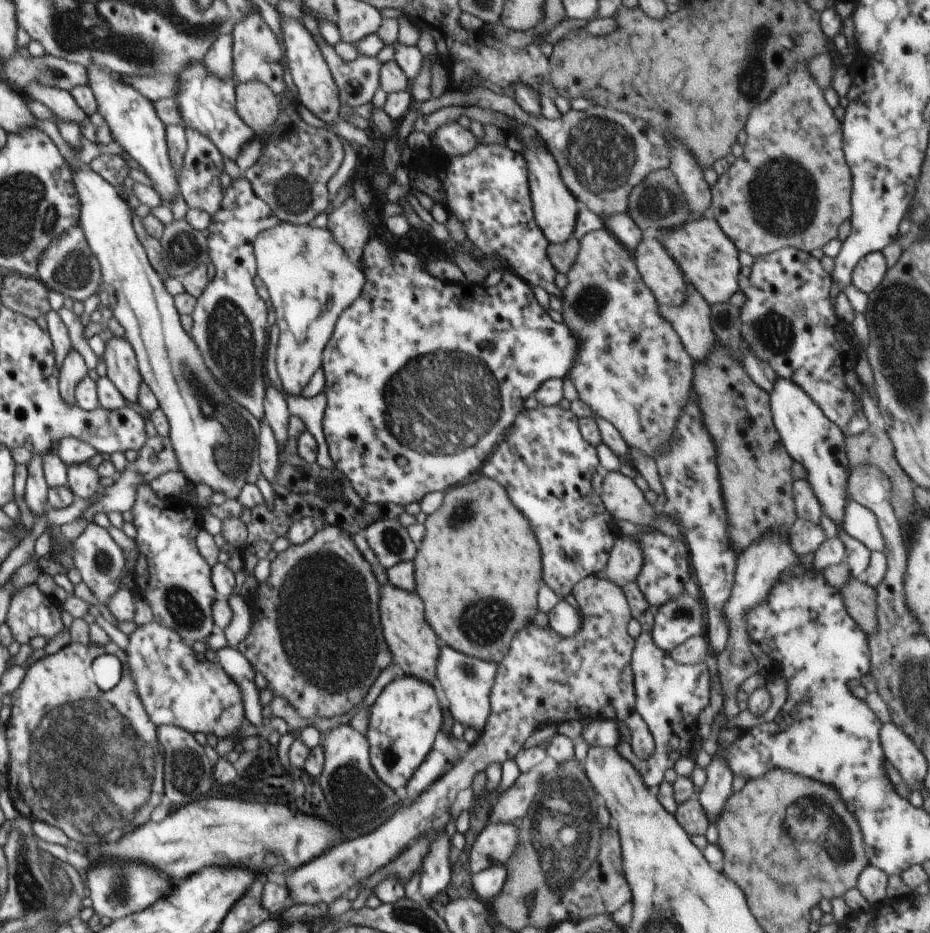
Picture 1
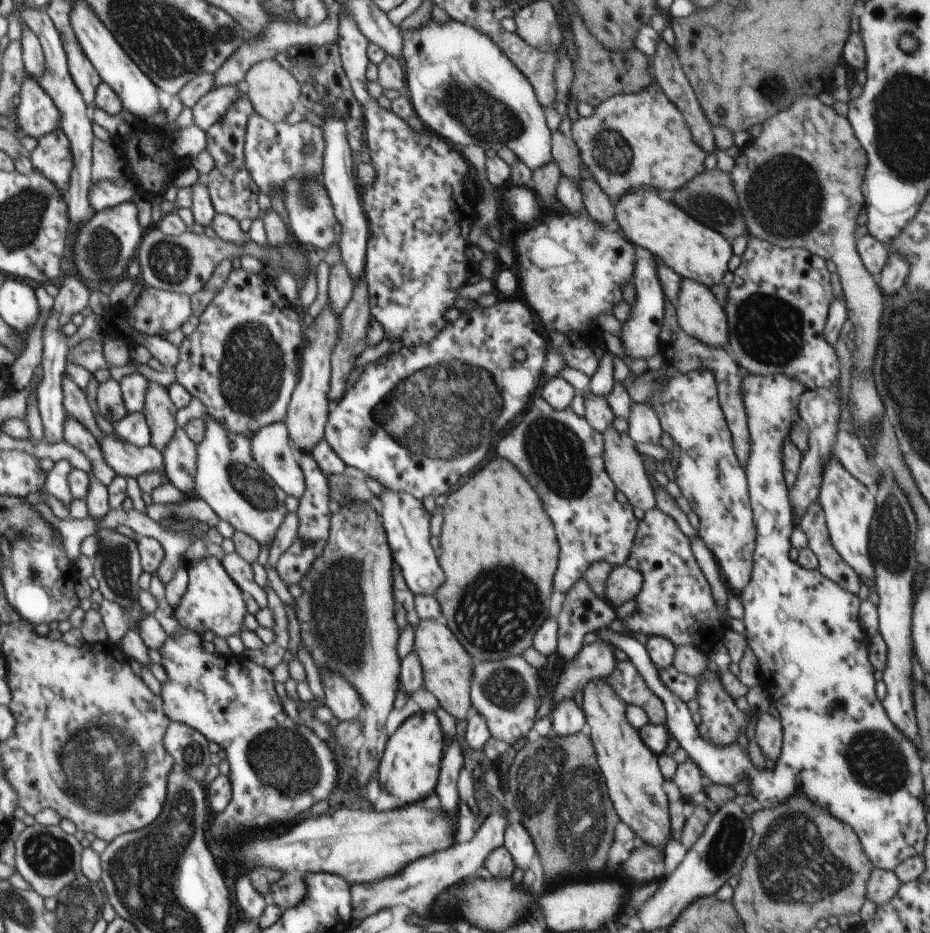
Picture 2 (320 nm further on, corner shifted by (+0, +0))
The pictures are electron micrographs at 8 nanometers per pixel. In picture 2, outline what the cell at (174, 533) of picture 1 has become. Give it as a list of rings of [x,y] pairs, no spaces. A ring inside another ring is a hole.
[[[206,557],[188,566],[189,584],[180,605],[174,608],[175,617],[182,629],[196,633],[202,638],[204,632],[212,632],[220,638],[240,635],[244,630],[246,603],[241,588],[230,578],[223,564],[216,557]]]

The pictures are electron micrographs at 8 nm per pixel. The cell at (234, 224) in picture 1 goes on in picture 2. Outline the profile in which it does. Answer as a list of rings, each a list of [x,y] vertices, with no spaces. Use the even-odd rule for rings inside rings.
[[[243,269],[232,270],[228,275],[222,290],[214,297],[214,300],[206,307],[206,310],[199,316],[198,328],[189,335],[180,344],[179,361],[175,366],[177,382],[180,383],[192,396],[199,398],[206,406],[207,414],[216,422],[219,422],[227,431],[235,435],[246,435],[252,437],[262,427],[268,427],[272,423],[284,422],[287,415],[287,406],[291,399],[291,394],[295,389],[301,370],[301,352],[306,339],[303,331],[304,324],[302,315],[296,311],[296,308],[288,300],[280,295],[264,274],[248,273]]]

